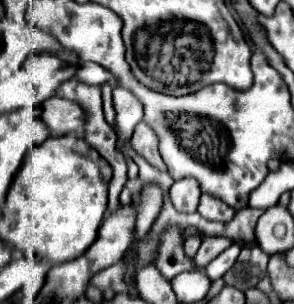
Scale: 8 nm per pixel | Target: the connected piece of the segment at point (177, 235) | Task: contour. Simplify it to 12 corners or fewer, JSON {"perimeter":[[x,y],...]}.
{"perimeter":[[183,230],[162,234],[156,266],[168,280],[196,270],[184,252]]}

